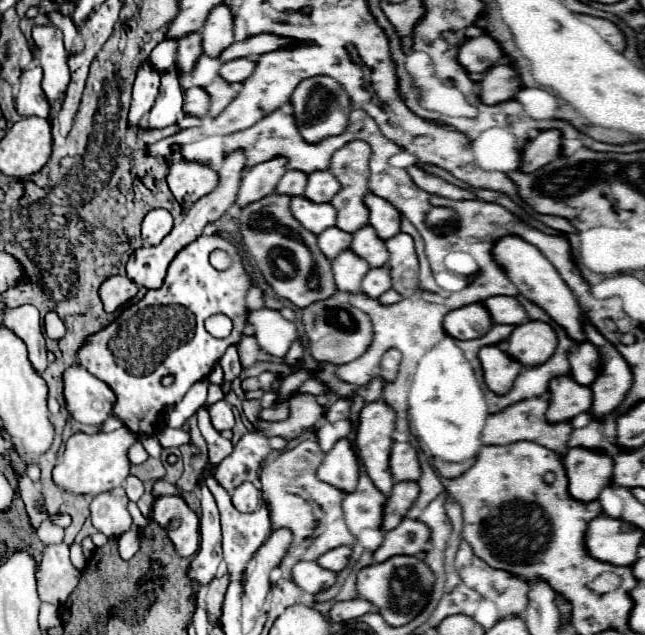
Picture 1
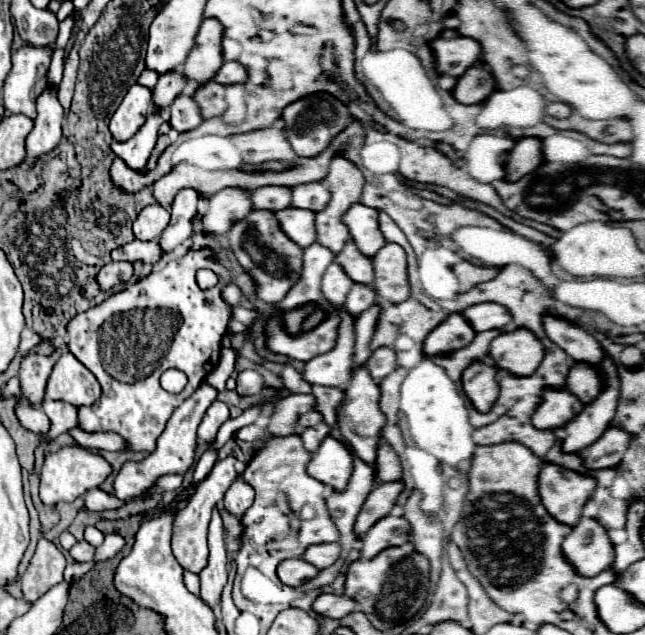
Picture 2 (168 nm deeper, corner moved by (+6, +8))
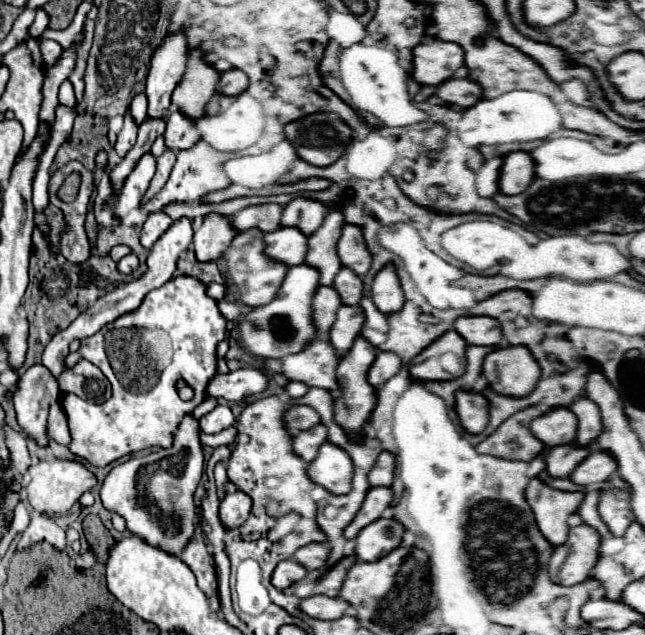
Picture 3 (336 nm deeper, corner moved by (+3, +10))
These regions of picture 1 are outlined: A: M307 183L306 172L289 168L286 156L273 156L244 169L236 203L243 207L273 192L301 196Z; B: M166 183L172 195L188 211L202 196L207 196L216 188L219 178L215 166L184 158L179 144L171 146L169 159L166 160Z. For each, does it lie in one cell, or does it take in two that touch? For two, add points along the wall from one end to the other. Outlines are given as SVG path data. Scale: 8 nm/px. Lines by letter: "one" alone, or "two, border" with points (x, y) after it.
A: two, border (289, 168), (279, 177), (274, 191)
B: one

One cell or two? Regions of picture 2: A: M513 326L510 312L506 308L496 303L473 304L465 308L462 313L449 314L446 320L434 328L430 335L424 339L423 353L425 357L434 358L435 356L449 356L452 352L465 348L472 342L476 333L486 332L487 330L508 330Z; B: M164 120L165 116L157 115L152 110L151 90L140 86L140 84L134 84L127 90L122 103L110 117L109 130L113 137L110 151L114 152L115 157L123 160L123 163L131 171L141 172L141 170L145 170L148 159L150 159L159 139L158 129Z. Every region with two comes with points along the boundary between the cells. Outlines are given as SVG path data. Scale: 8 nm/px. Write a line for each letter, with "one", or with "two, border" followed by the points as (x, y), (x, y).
A: two, border (462, 313), (462, 318), (475, 333)
B: two, border (151, 109), (145, 121), (134, 135), (124, 142), (113, 139)

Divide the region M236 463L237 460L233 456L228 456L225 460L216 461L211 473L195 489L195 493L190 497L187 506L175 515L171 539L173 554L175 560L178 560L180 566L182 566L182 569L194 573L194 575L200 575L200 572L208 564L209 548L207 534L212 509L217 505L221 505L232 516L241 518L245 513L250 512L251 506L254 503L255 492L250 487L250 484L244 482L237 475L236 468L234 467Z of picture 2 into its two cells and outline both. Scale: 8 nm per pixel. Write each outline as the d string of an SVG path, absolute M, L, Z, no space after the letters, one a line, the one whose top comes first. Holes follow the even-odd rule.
M228 456L224 460L216 461L211 473L195 489L195 493L190 497L187 506L175 515L173 522L173 533L171 547L175 560L178 560L182 569L200 575L200 572L208 564L209 548L207 543L207 534L212 515L212 509L221 505L222 499L226 495L228 488L237 480L237 471L234 465L237 460L233 456Z
M238 476L237 480L234 480L234 483L228 488L221 506L232 516L241 518L245 513L250 512L254 500L254 490L250 487L250 484L247 484Z

